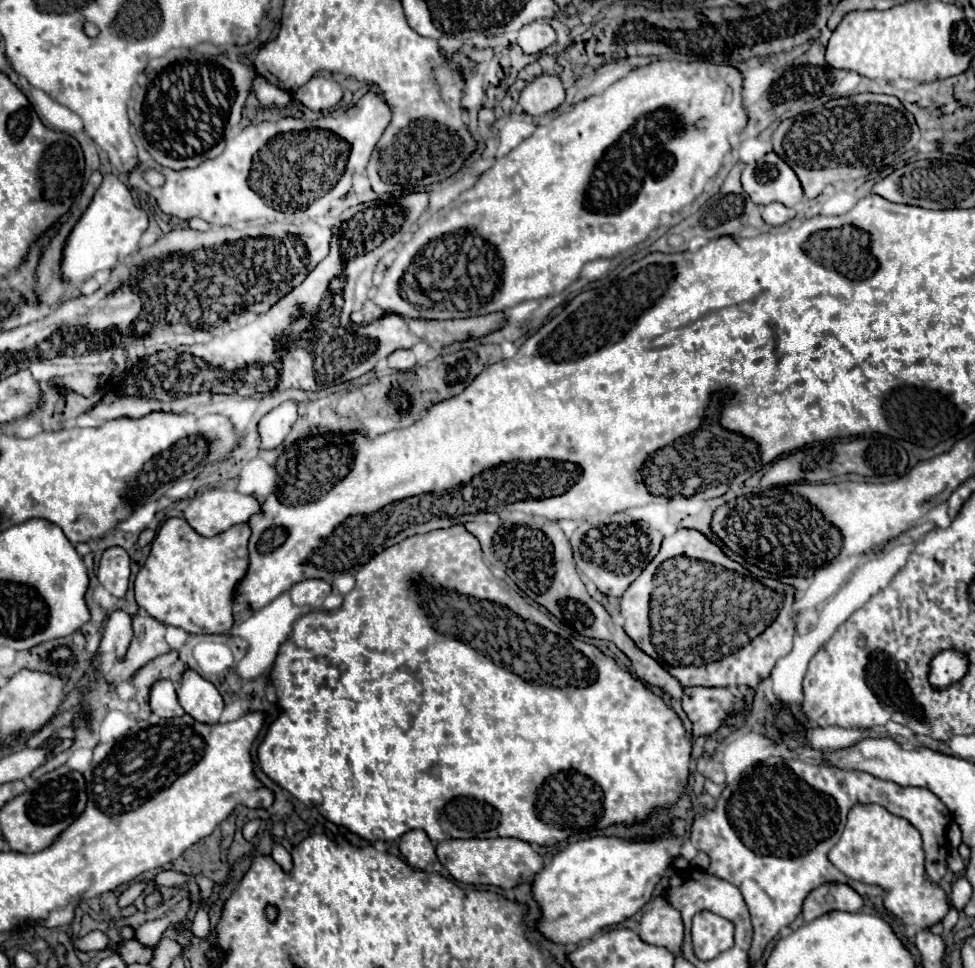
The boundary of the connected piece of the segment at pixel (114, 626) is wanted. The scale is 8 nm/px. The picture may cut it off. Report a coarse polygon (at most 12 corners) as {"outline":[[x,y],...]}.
{"outline":[[124,611],[108,617],[100,653],[124,659],[132,641],[132,619]]}

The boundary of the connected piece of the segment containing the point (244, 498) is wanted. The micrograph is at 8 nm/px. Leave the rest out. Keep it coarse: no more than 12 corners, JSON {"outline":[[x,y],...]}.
{"outline":[[204,491],[184,511],[204,537],[248,523],[260,513],[256,497]]}

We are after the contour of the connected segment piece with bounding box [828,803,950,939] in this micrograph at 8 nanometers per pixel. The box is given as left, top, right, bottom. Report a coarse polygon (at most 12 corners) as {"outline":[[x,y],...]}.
{"outline":[[854,805],[828,859],[880,885],[904,935],[940,923],[948,897],[910,821]]}

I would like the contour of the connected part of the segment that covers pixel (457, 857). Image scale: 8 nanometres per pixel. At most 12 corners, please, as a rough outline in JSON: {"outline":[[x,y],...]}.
{"outline":[[446,839],[436,855],[466,885],[512,889],[542,857],[520,839]]}

